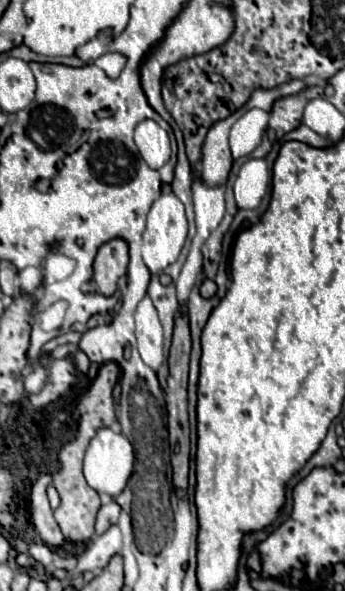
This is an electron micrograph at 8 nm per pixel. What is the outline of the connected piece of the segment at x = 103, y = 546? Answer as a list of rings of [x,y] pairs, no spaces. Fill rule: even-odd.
[[[117,525],[109,527],[103,535],[89,541],[87,549],[79,557],[79,571],[97,571],[107,567],[109,559],[117,553],[121,553],[123,547],[123,535]]]

